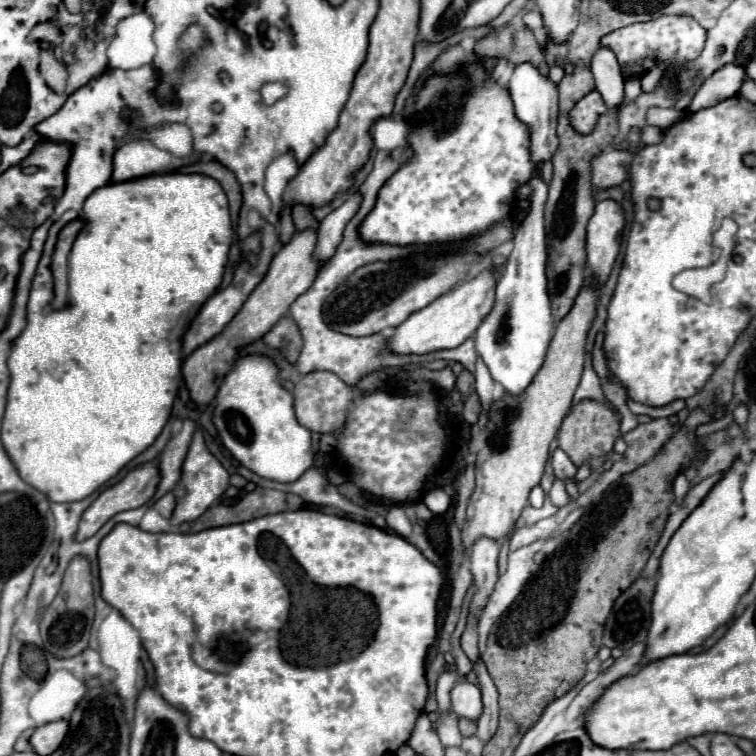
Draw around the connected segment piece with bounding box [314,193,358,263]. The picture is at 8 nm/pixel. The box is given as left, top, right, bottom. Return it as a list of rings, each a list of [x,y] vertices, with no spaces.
[[[352,193],[338,209],[334,209],[326,219],[320,223],[318,229],[318,245],[314,251],[314,257],[322,263],[334,249],[338,247],[338,241],[342,241],[342,229],[346,227],[346,221],[358,211],[358,193]]]

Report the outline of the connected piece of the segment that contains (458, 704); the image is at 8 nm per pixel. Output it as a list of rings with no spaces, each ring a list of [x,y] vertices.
[[[468,681],[456,683],[450,691],[452,699],[452,709],[458,717],[468,717],[476,721],[482,713],[482,699],[480,699],[480,689]]]

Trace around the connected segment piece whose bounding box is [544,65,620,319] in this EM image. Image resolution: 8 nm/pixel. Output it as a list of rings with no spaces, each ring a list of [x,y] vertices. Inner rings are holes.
[[[576,65],[572,73],[566,73],[558,83],[560,93],[560,115],[558,115],[558,139],[560,147],[552,157],[554,177],[550,181],[550,195],[544,209],[546,219],[546,245],[548,245],[548,293],[554,309],[554,317],[562,319],[578,295],[584,279],[586,279],[586,225],[594,215],[596,199],[592,185],[592,159],[598,157],[618,135],[620,125],[616,115],[602,115],[596,123],[596,129],[590,135],[580,135],[570,123],[572,107],[594,89],[594,75],[588,67]]]

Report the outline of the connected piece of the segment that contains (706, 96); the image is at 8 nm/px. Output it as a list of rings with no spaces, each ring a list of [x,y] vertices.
[[[730,63],[730,65],[724,65],[722,69],[714,71],[700,85],[700,89],[696,91],[696,95],[694,95],[688,111],[696,113],[700,109],[706,109],[706,107],[716,105],[722,99],[728,99],[728,97],[738,95],[744,77],[746,77],[746,67],[744,65],[738,65],[738,63]]]

